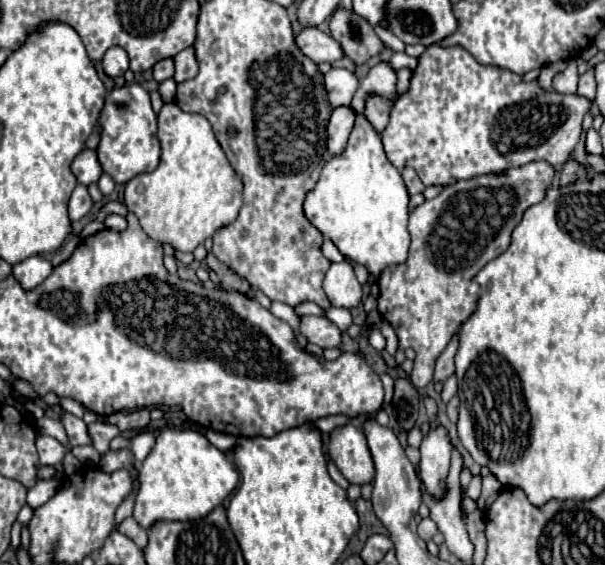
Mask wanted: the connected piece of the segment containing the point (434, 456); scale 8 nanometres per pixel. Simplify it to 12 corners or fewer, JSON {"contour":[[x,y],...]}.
{"contour":[[447,429],[429,431],[419,451],[421,481],[431,497],[447,493]]}

